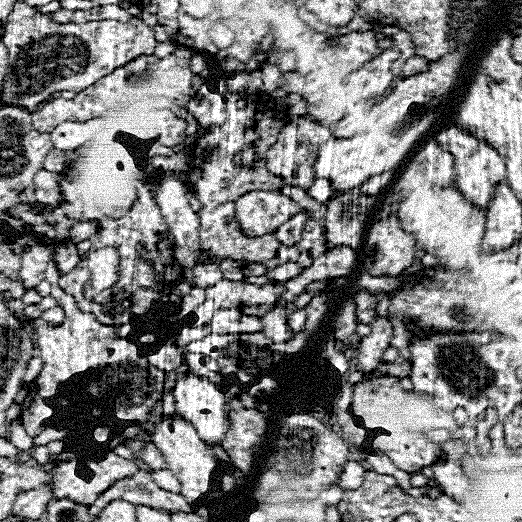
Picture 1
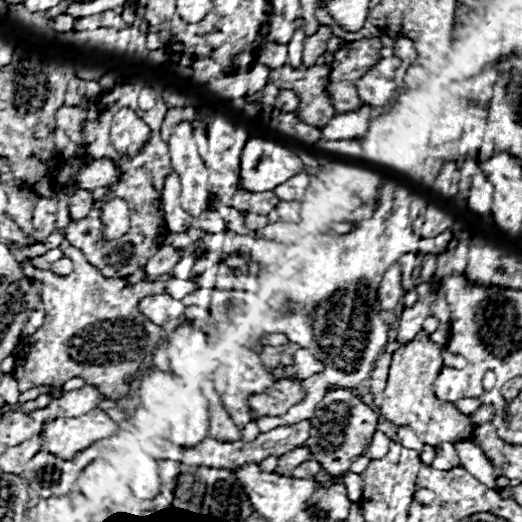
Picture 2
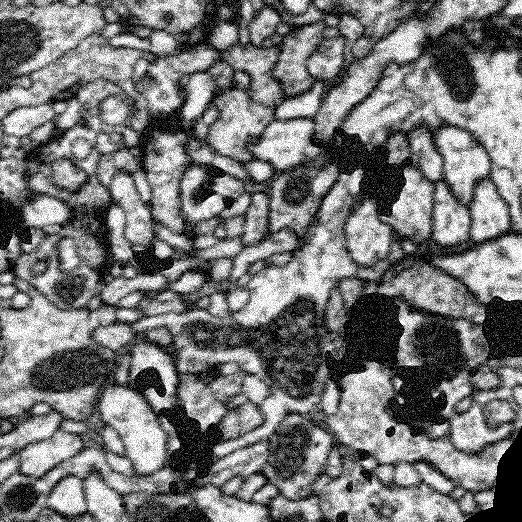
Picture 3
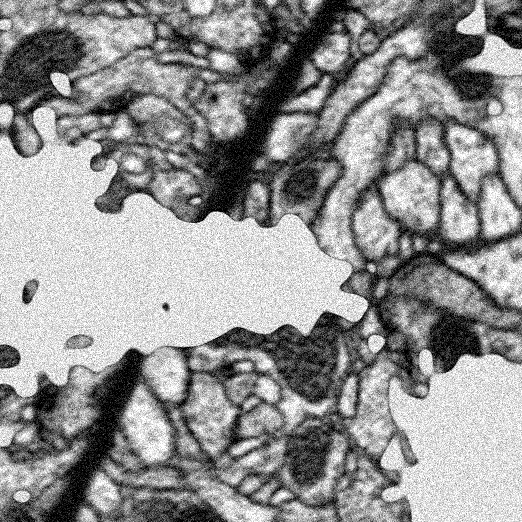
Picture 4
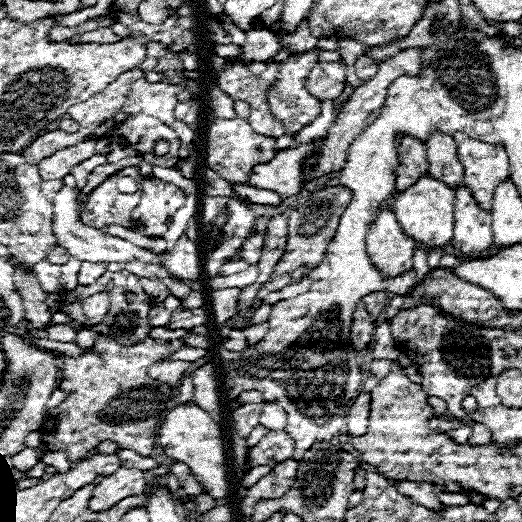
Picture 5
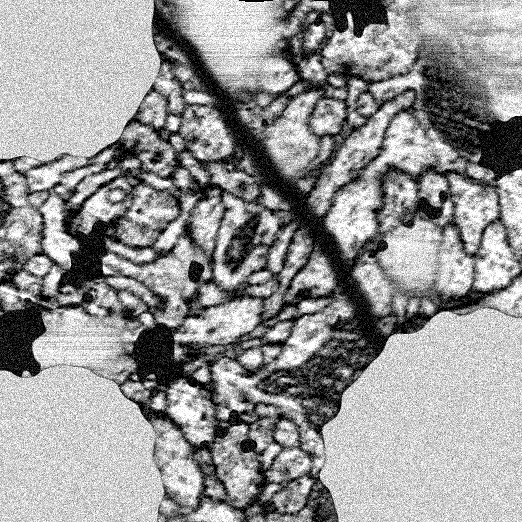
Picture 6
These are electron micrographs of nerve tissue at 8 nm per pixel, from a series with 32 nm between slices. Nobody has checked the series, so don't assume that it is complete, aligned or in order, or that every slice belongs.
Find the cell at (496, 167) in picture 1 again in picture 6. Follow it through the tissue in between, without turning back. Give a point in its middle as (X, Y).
(478, 207)

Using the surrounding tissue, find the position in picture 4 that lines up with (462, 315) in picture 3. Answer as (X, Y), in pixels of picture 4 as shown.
(478, 319)

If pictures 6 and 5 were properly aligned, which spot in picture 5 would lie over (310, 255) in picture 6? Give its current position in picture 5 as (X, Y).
(285, 245)

